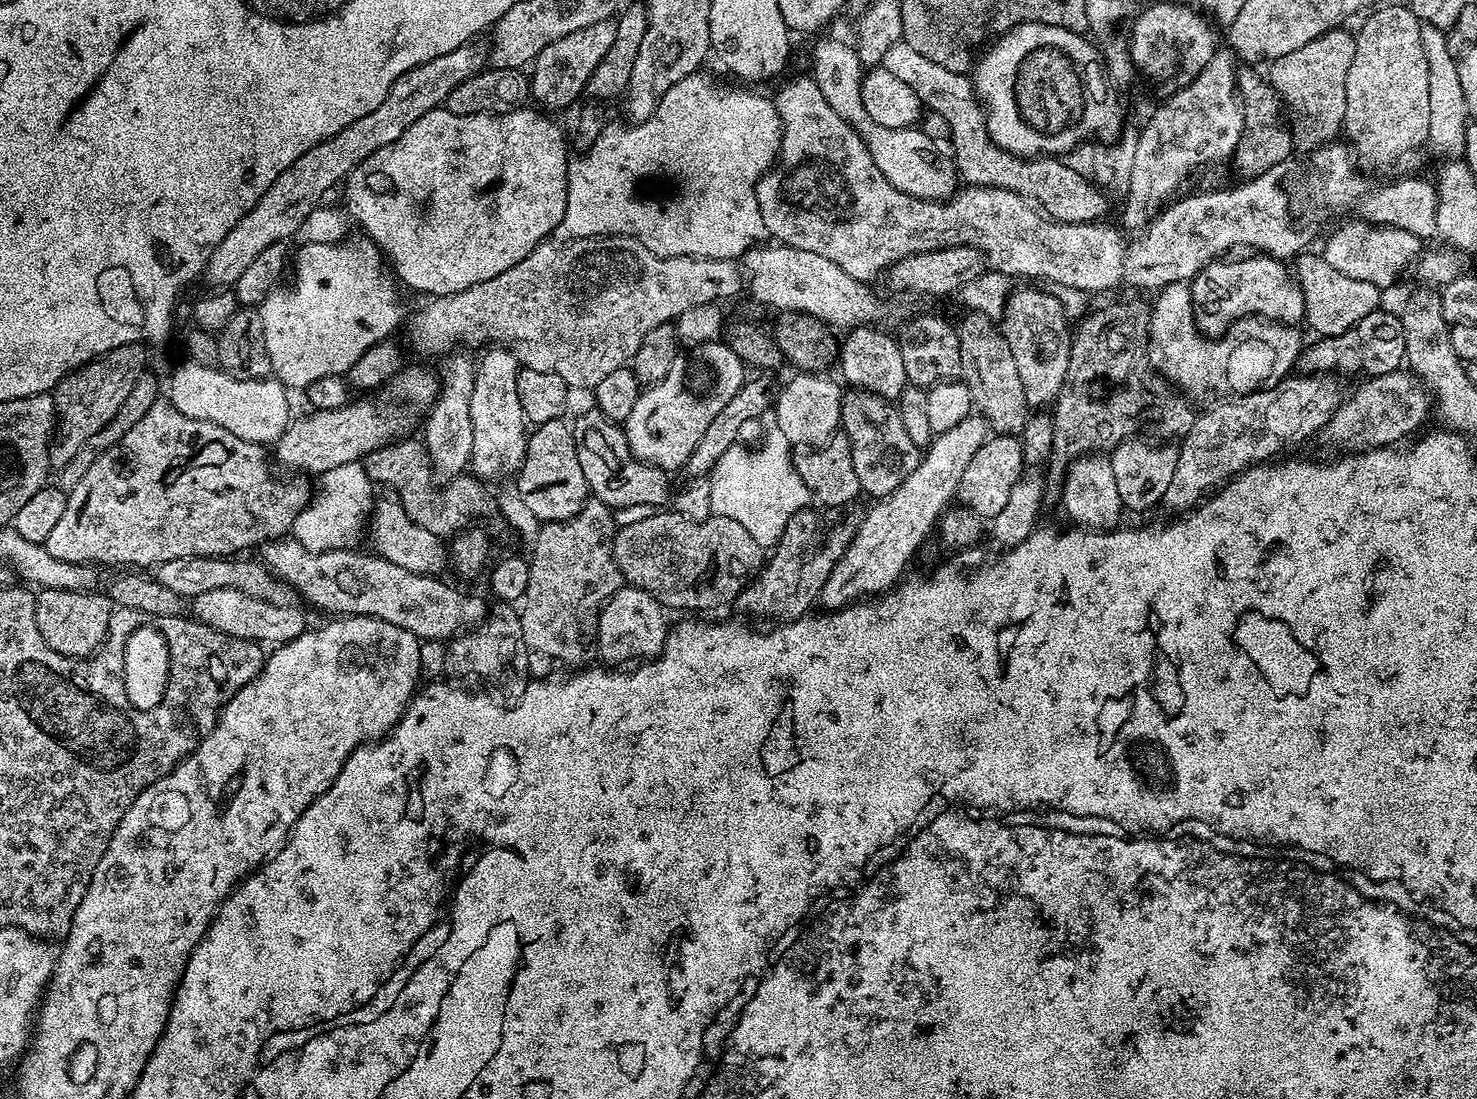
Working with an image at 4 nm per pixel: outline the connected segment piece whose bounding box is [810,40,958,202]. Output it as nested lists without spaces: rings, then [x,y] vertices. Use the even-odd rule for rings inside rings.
[[[820,40],[812,52],[810,75],[816,81],[818,90],[822,90],[822,98],[826,98],[834,112],[866,142],[866,150],[870,150],[878,170],[886,174],[886,180],[914,198],[943,202],[955,196],[958,191],[956,165],[936,149],[939,148],[937,141],[931,140],[923,127],[878,126],[878,122],[866,114],[860,93],[860,82],[864,79],[865,71],[865,65],[861,64],[860,56],[849,41],[847,44],[844,40]]]

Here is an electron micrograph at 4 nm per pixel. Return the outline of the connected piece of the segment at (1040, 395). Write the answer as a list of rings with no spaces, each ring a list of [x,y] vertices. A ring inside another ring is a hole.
[[[1017,287],[1005,302],[998,329],[1014,354],[1029,409],[1044,410],[1055,405],[1068,380],[1073,333],[1059,300],[1040,288]]]

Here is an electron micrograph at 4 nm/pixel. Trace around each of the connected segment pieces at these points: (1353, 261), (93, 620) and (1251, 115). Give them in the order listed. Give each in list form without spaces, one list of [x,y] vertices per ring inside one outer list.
[[[1355,218],[1349,224],[1336,228],[1324,244],[1322,258],[1334,270],[1362,282],[1370,282],[1375,288],[1387,290],[1404,272],[1404,267],[1411,265],[1421,255],[1422,240],[1414,234],[1406,234],[1397,228],[1382,228],[1368,223],[1363,218]]]
[[[41,589],[36,597],[36,625],[43,641],[56,653],[72,659],[85,659],[91,657],[107,639],[108,626],[116,612],[115,604],[107,593]]]
[[[1244,66],[1236,73],[1236,99],[1240,102],[1244,129],[1236,147],[1234,163],[1237,174],[1245,181],[1266,174],[1270,166],[1278,166],[1278,162],[1289,159],[1293,155],[1292,148],[1294,149],[1294,137],[1286,127],[1285,121],[1284,124],[1280,121],[1280,96],[1272,89],[1267,79],[1256,72],[1259,71],[1255,67]]]

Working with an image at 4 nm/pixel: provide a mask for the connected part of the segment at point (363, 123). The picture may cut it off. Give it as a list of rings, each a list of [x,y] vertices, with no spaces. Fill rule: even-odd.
[[[466,43],[458,50],[450,50],[450,54],[442,54],[442,58],[434,58],[430,62],[410,70],[395,84],[392,92],[382,102],[382,106],[378,110],[366,114],[358,122],[343,128],[331,140],[324,140],[318,146],[311,148],[306,154],[302,154],[300,163],[295,164],[293,168],[287,168],[274,182],[274,186],[270,186],[270,190],[266,190],[266,194],[262,194],[260,201],[236,223],[234,230],[230,230],[230,234],[226,234],[226,238],[212,251],[212,257],[208,259],[208,267],[206,269],[206,277],[208,276],[209,282],[218,284],[214,286],[235,285],[236,280],[242,278],[242,273],[246,271],[246,266],[250,266],[250,262],[254,262],[254,258],[258,258],[258,254],[262,254],[262,250],[266,250],[268,246],[291,241],[291,236],[295,237],[299,233],[300,226],[304,223],[304,220],[310,218],[310,214],[315,208],[321,207],[323,200],[320,199],[340,179],[341,183],[362,161],[369,160],[382,146],[392,144],[398,138],[402,138],[402,134],[406,134],[406,130],[410,130],[410,126],[414,126],[414,122],[418,122],[418,118],[422,118],[426,114],[433,112],[435,108],[441,107],[456,86],[485,71],[486,57],[489,55],[490,48],[487,43],[485,45],[480,43]]]

